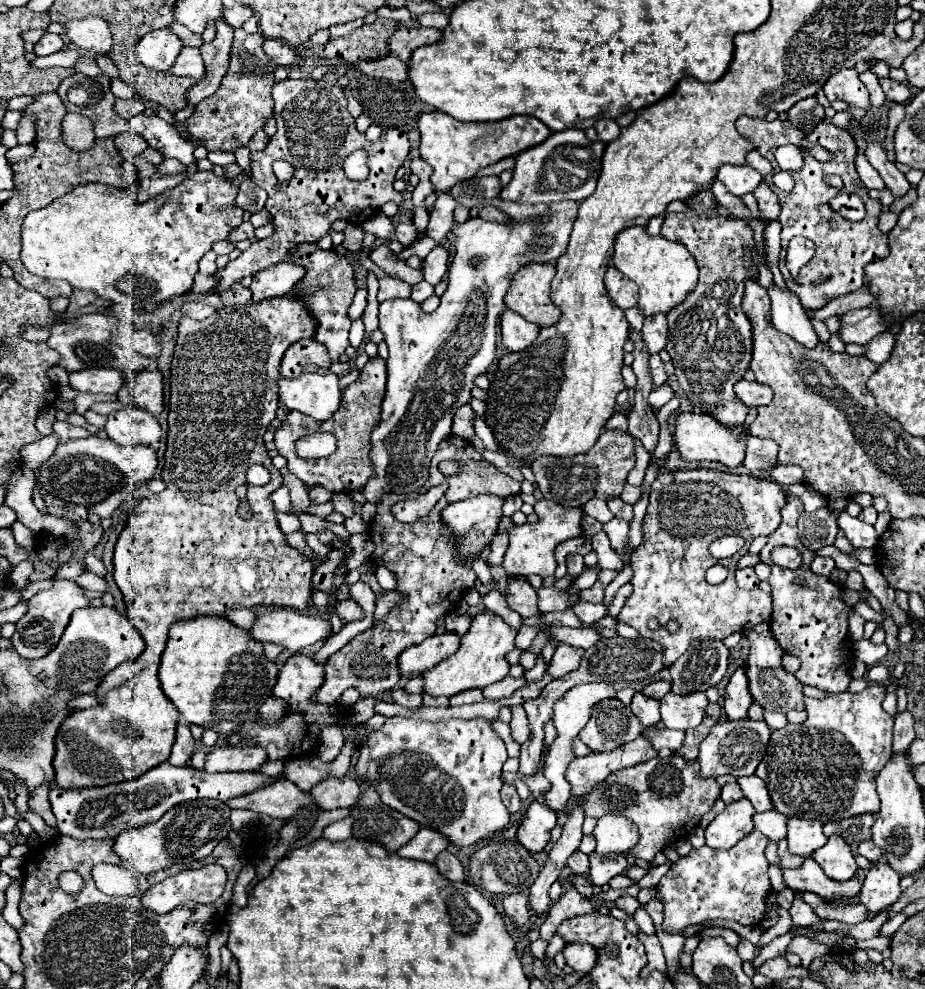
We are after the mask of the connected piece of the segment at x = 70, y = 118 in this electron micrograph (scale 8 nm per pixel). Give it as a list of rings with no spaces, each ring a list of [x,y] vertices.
[[[66,112],[62,120],[62,140],[74,152],[90,150],[96,140],[96,134],[92,132],[92,120],[74,112]]]

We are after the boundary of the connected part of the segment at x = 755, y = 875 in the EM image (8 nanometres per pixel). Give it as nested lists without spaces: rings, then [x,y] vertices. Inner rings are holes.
[[[752,830],[744,840],[728,850],[702,846],[680,858],[660,880],[658,892],[664,902],[662,930],[682,934],[686,928],[706,920],[736,920],[740,924],[758,924],[766,912],[766,892],[770,890],[768,860],[764,856],[768,840]]]

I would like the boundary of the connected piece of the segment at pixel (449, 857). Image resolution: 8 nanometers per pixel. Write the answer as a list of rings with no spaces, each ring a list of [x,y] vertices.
[[[450,850],[440,852],[440,856],[436,858],[436,866],[438,866],[440,874],[444,874],[448,880],[452,880],[452,882],[466,882],[466,872],[464,872],[460,860]]]

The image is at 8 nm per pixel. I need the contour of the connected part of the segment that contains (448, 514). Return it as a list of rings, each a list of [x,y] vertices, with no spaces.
[[[484,494],[460,500],[444,508],[442,520],[454,534],[458,534],[462,544],[458,560],[470,564],[472,554],[480,552],[494,538],[498,520],[502,516],[502,504],[504,498]]]

